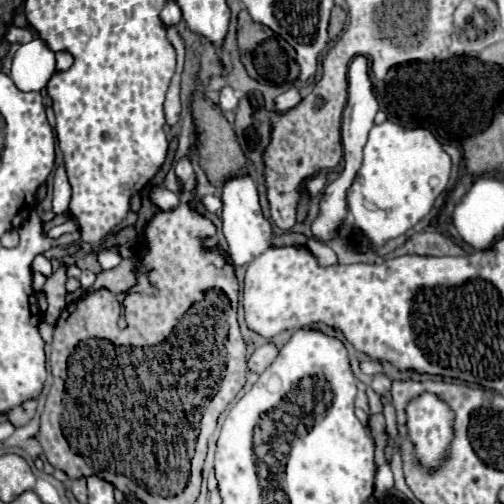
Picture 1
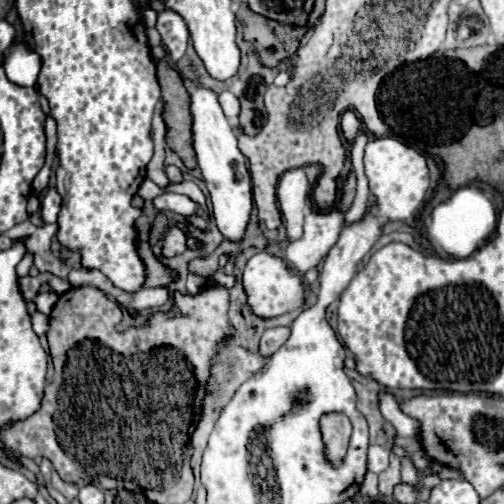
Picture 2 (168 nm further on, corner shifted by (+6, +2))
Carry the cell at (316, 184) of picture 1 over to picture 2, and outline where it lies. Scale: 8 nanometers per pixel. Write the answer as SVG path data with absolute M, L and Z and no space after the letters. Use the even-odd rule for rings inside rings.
M302 168L284 172L278 182L276 196L278 196L278 204L284 218L284 228L286 228L284 244L294 242L302 236L302 222L310 202L310 190L312 186L308 184L308 178Z

